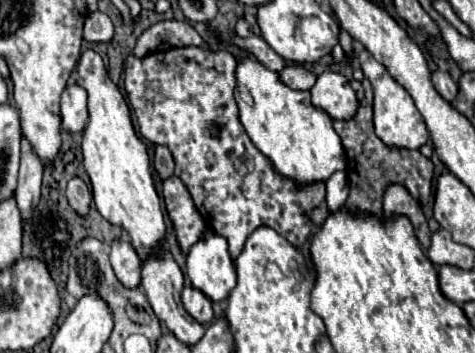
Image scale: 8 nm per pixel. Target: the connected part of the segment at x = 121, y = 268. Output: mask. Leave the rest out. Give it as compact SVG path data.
M115 240L111 246L111 266L115 276L125 288L139 288L141 284L141 260L129 240Z

